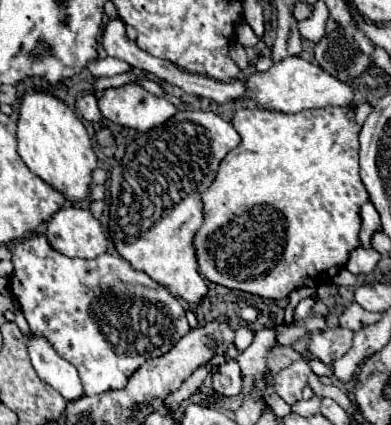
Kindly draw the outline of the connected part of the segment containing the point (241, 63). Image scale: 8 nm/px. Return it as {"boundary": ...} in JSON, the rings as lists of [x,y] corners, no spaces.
{"boundary":[[[232,43],[232,51],[230,51],[230,59],[240,67],[246,69],[248,67],[248,59],[246,59],[246,51],[240,43]]]}

